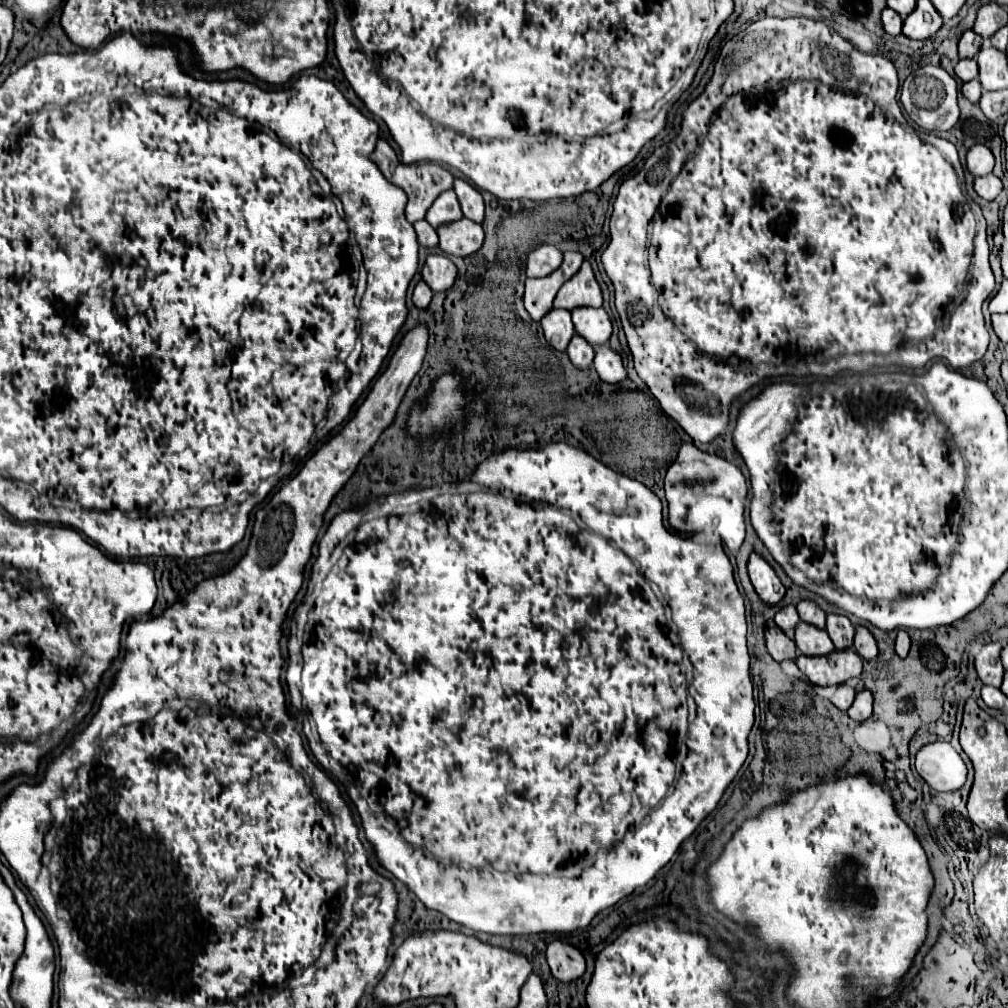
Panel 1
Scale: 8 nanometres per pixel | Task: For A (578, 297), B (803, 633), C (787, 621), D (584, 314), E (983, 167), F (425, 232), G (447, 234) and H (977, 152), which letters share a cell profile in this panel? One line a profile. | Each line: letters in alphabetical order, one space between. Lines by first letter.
A
B
C
D
E H
F
G

